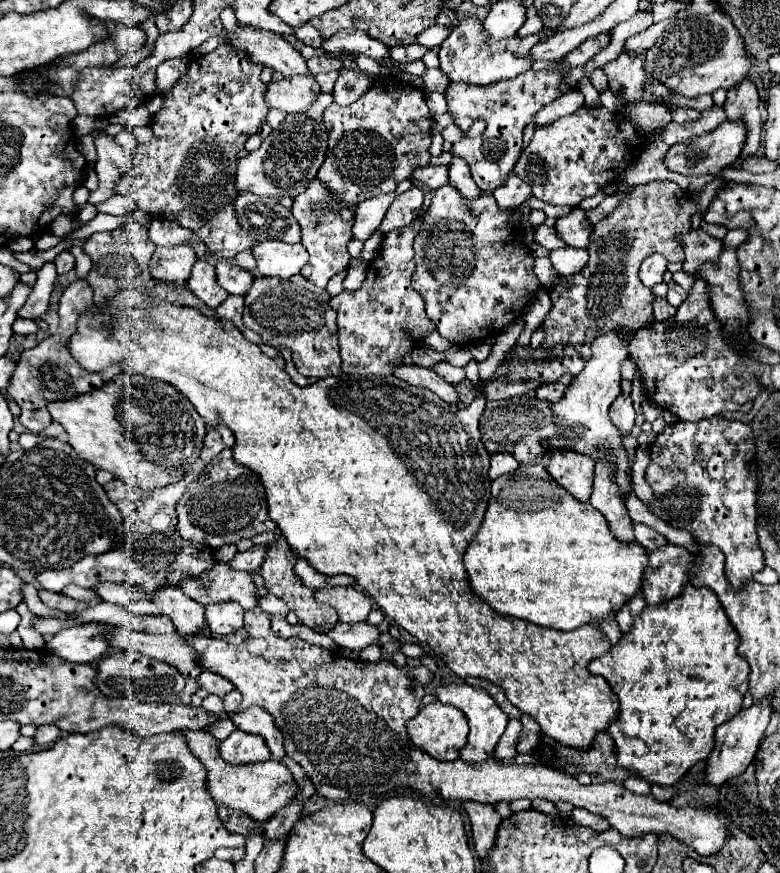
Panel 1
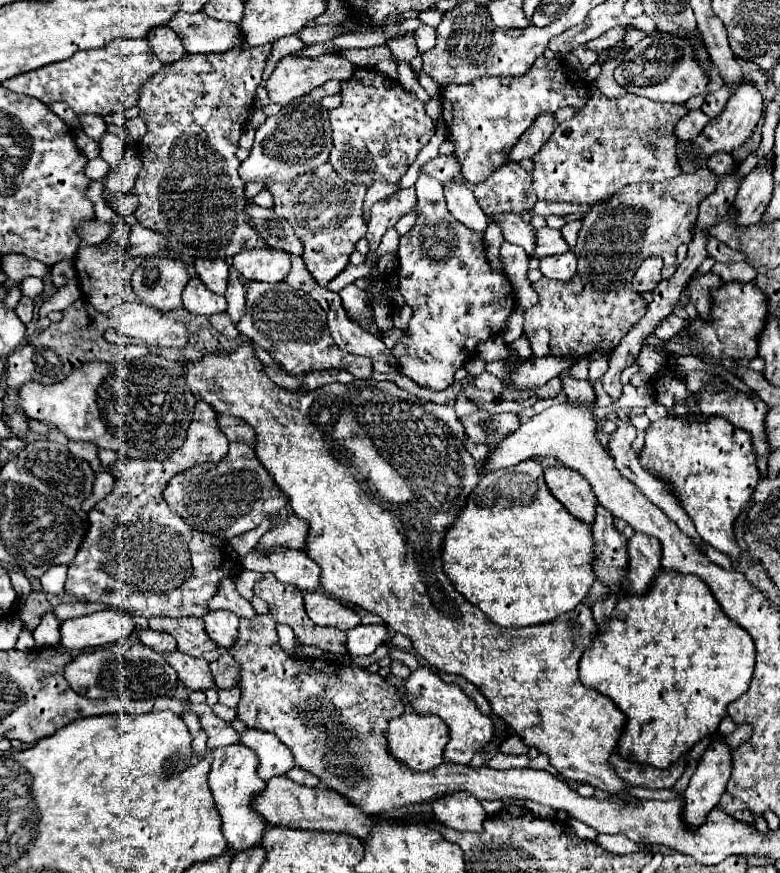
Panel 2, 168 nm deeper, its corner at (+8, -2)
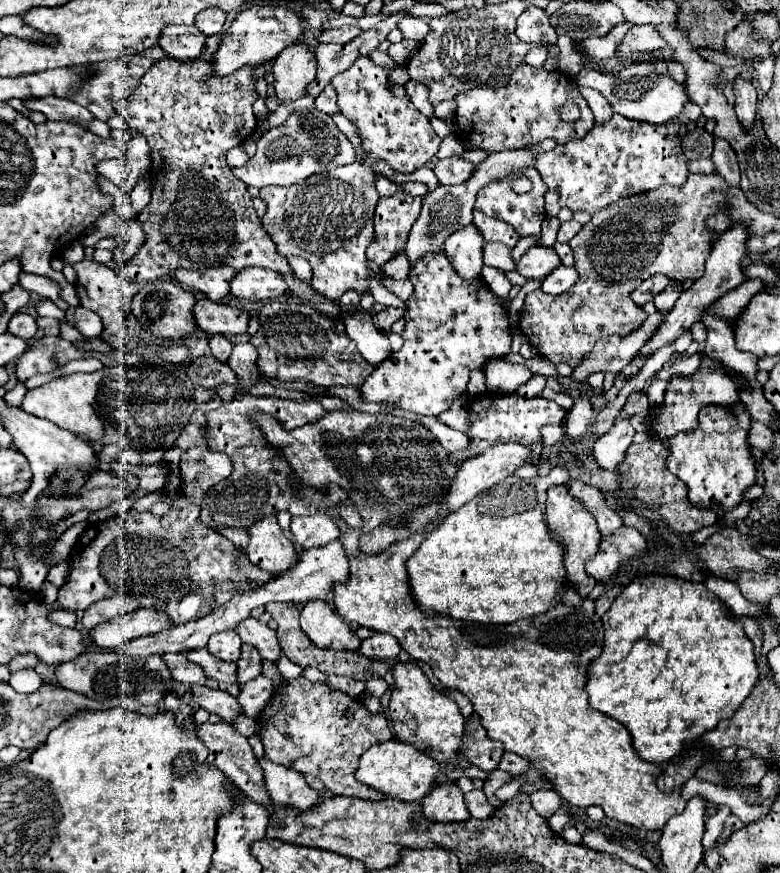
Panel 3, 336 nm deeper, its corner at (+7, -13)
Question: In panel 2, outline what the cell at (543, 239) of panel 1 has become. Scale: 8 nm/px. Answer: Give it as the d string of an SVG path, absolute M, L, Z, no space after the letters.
M497 214L491 218L493 222L499 224L503 238L511 244L521 246L527 254L531 254L531 248L535 246L535 228L525 224L521 216L517 214Z

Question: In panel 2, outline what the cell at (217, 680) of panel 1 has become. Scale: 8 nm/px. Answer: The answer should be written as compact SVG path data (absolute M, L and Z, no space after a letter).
M223 654L217 662L211 664L211 672L215 674L215 682L221 688L233 688L239 682L239 674L241 674L241 666L237 664L237 660L231 654Z

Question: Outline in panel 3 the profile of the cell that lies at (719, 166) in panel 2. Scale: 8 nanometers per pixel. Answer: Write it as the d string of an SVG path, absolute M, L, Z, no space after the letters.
M696 159L696 161L690 161L688 163L688 169L690 173L716 173L716 165L712 165L712 159Z

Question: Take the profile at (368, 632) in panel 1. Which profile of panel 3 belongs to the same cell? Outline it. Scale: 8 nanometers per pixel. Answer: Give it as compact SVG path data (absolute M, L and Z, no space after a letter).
M374 633L362 641L362 645L358 647L356 653L364 655L364 657L372 657L372 659L392 661L398 657L400 645L398 645L396 637L392 637L388 633Z

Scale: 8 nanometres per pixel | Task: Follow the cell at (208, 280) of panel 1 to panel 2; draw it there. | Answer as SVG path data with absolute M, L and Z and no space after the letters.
M191 278L187 282L187 286L183 290L183 306L191 314L201 314L201 316L213 316L213 314L227 312L225 296L219 296L219 294L207 290L207 286L203 286L203 282L199 282L199 278Z

